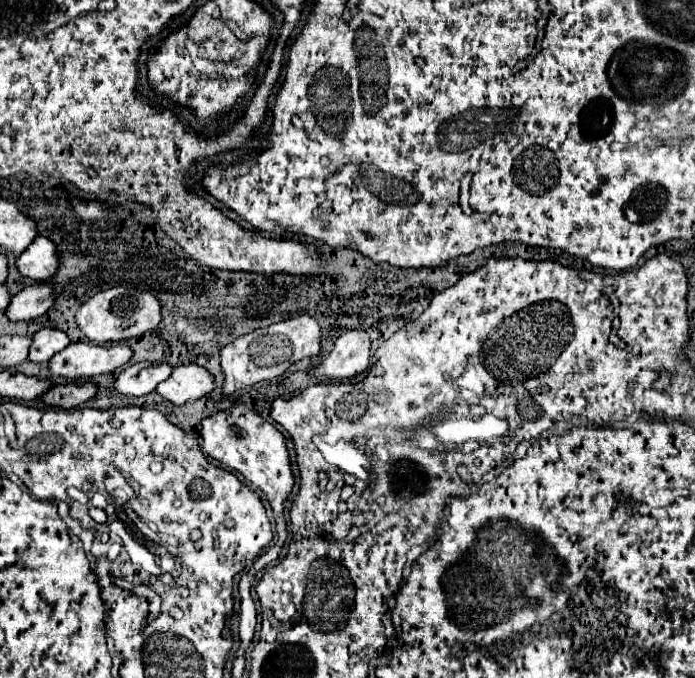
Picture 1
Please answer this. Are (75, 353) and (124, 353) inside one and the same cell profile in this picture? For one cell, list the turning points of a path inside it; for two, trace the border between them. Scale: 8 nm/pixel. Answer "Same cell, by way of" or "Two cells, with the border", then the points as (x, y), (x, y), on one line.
Same cell, by way of (89, 367)

